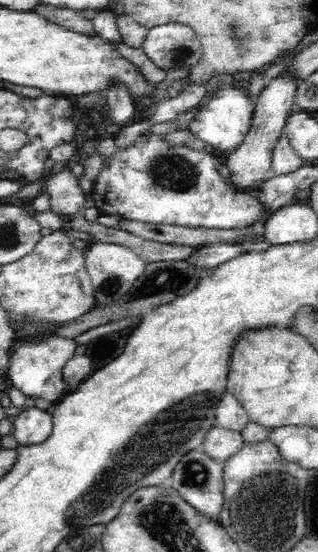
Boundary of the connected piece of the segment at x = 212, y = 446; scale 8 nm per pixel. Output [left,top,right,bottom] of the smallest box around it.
[201,426,244,461]

